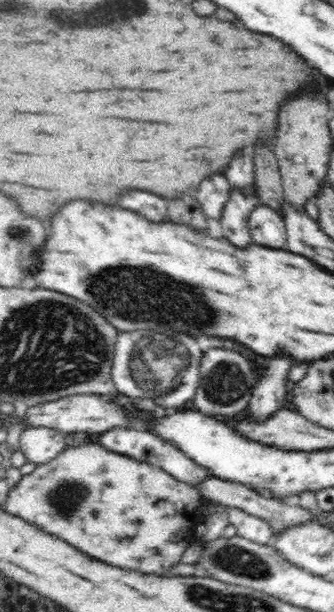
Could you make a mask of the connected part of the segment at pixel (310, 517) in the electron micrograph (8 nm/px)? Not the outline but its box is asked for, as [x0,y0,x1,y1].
[198,476,318,533]

